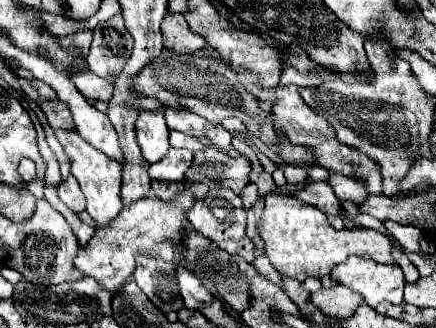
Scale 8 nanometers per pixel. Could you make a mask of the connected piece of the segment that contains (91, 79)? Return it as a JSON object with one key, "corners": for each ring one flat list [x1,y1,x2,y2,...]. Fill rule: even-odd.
{"corners":[[91,70,89,72,77,72,77,76,71,76,71,80,85,98,97,98,97,100,109,102,113,96,113,84,99,78]]}

